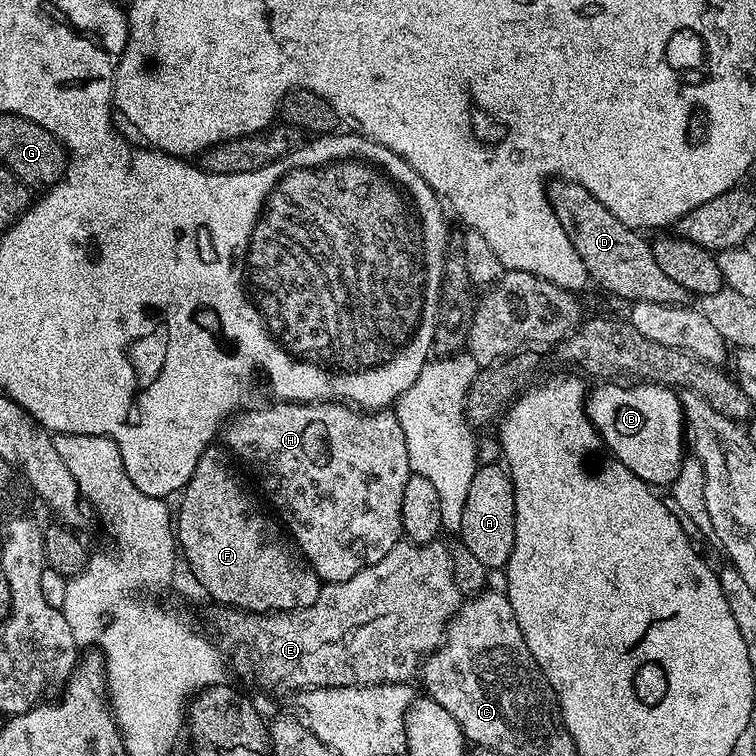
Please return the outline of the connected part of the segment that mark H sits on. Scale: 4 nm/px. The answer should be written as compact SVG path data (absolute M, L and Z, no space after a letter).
M272 402L269 408L248 411L233 415L225 423L223 443L237 461L240 459L260 479L261 490L276 507L279 523L321 582L346 582L401 543L403 495L413 471L395 411L357 410L343 402Z

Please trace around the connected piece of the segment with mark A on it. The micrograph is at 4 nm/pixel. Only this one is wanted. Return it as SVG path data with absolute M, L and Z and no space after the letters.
M496 464L477 467L470 482L458 534L461 534L460 542L485 568L507 567L516 541L516 493L511 475L503 467Z

